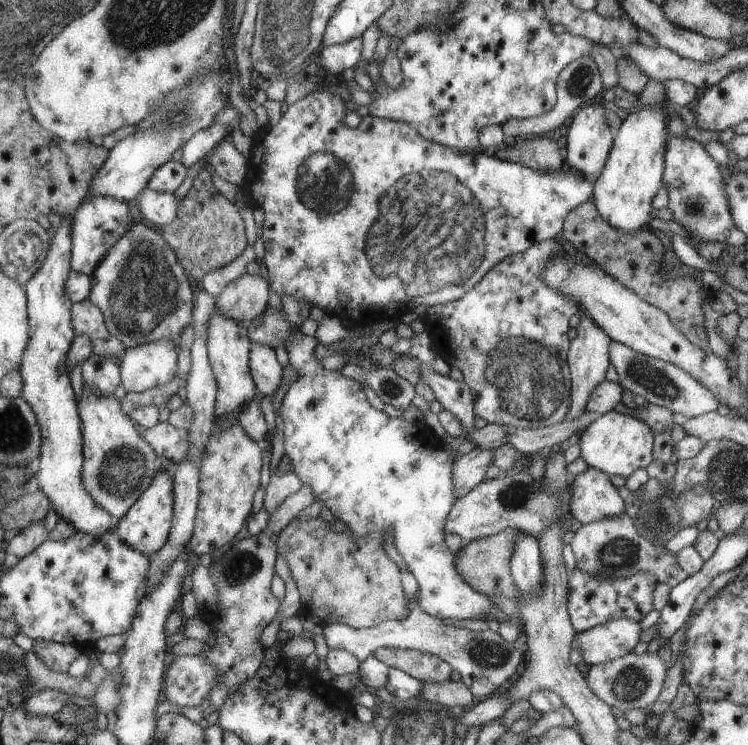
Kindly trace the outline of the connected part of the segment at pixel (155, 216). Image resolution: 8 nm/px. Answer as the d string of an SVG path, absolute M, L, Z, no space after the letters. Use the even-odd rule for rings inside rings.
M146 188L136 198L136 204L146 224L163 227L177 217L181 200L174 192L156 192Z

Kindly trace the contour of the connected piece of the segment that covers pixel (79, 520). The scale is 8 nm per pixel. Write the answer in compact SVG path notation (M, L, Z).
M75 214L66 217L63 225L53 231L49 257L27 284L31 341L20 369L25 380L24 398L35 408L43 426L43 453L38 459L35 486L46 491L60 518L68 519L77 531L101 537L106 531L114 530L119 518L104 510L83 485L83 423L68 364L77 335L73 314L75 302L67 294L67 282L74 271L74 217Z

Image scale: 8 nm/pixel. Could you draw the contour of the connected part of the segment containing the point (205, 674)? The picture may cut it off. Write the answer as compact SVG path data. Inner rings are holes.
M175 656L166 678L167 689L164 690L165 700L176 704L178 707L198 706L208 694L209 690L217 687L217 671L202 656Z

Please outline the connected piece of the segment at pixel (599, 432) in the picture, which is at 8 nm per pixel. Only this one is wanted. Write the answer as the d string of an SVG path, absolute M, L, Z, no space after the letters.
M614 409L589 424L580 436L581 456L588 467L609 475L627 478L638 468L646 468L654 460L654 431L642 420L618 413Z

